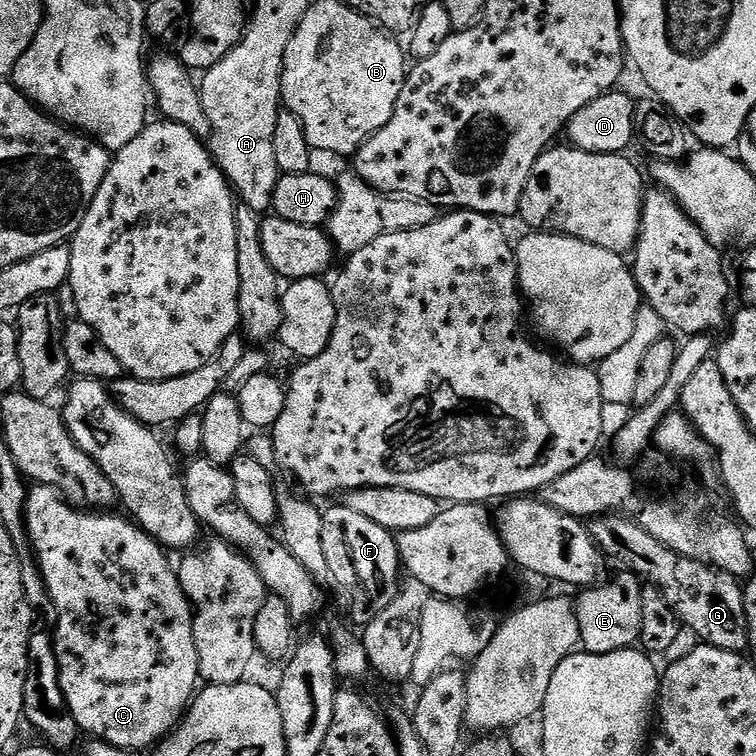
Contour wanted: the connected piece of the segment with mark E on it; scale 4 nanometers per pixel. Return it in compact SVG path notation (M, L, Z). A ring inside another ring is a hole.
M623 574L609 584L597 583L589 587L575 601L576 617L580 627L580 644L583 651L594 656L620 652L623 648L633 647L640 639L642 630L641 581L635 575Z

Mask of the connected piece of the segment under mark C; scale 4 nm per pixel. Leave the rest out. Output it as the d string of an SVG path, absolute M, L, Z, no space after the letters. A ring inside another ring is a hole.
M36 484L28 493L28 506L25 512L25 519L28 522L28 543L32 546L48 597L52 600L55 616L57 615L52 641L56 651L62 694L66 698L69 714L74 718L81 733L89 737L105 740L107 744L113 744L119 748L139 750L139 748L150 747L151 749L157 742L163 741L183 721L198 691L198 685L201 683L198 646L194 642L194 630L192 629L194 608L189 604L182 590L177 569L168 561L167 554L169 553L127 515L124 515L125 517L111 516L112 514L108 510L85 510L68 503L55 488L51 488L48 484Z

